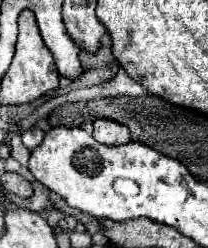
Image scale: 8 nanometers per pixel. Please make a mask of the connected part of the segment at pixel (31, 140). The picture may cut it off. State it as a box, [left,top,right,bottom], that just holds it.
[21,128,45,150]

